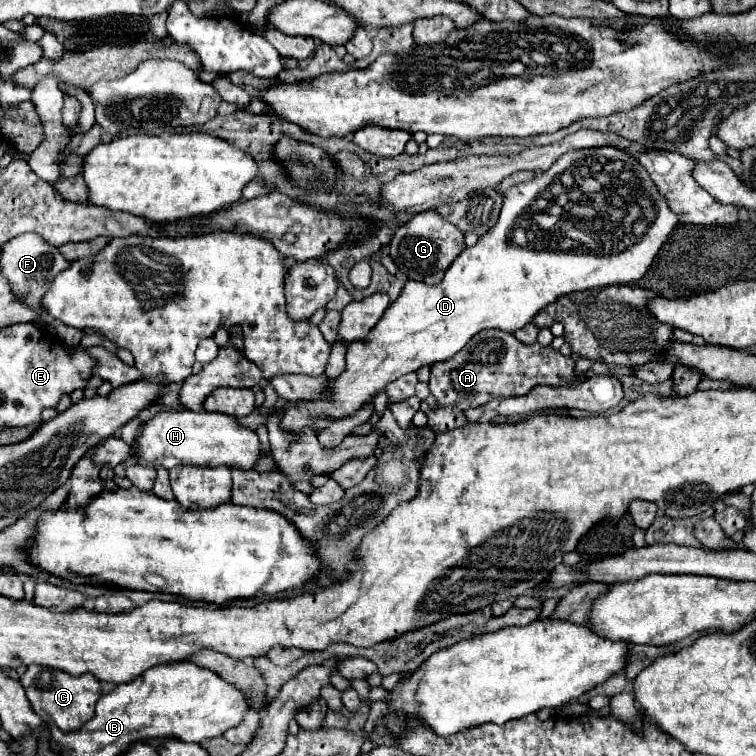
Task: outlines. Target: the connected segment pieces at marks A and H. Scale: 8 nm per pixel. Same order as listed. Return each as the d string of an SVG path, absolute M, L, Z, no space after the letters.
M504 330L478 332L456 356L430 366L430 392L438 406L458 406L460 410L478 408L492 398L524 396L534 386L576 386L586 380L586 374L576 374L574 360L562 356L552 346L522 344L514 334Z
M178 410L178 412L160 412L152 420L148 420L136 438L138 444L138 462L142 466L152 468L174 468L174 466L200 466L200 468L240 468L252 470L260 456L268 454L262 450L258 434L240 424L234 416L220 414L220 412L192 412L192 410Z

